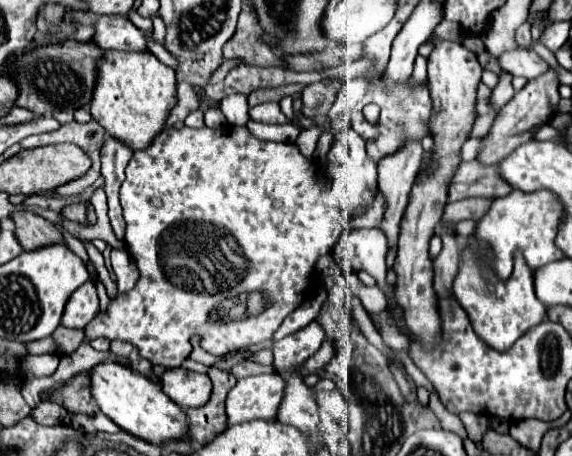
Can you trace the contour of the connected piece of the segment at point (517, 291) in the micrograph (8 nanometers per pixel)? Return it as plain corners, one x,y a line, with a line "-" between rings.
478,241
476,245
466,245
460,253
460,269
458,277
454,279
454,295
456,301
464,307
470,317
470,323
476,335
496,351
508,351
522,333
544,321
546,305
542,305
534,293
534,275
532,269
522,261
522,255
514,259
514,271
508,281
498,279
490,269
486,269
484,253
492,253
490,245

